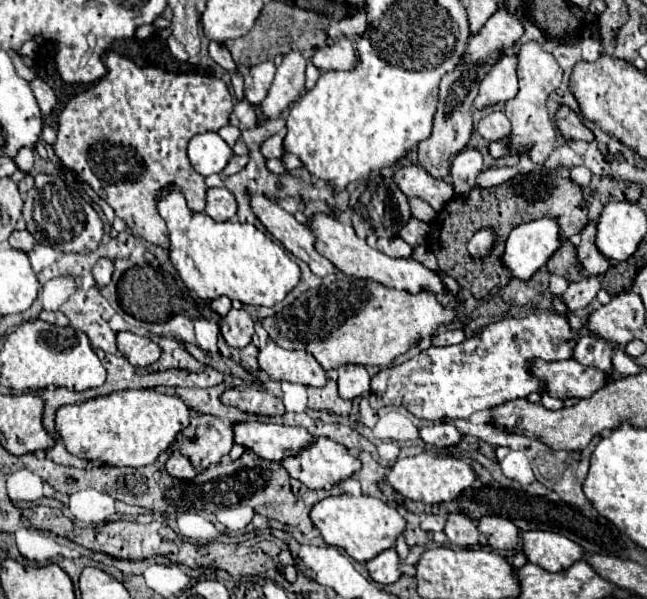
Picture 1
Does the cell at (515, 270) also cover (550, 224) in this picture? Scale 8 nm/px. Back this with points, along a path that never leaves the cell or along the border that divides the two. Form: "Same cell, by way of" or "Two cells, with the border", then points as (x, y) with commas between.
Same cell, by way of (532, 245)

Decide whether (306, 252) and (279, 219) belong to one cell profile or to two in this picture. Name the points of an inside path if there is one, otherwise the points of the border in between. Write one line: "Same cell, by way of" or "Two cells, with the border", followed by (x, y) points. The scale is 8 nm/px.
Same cell, by way of (308, 249)

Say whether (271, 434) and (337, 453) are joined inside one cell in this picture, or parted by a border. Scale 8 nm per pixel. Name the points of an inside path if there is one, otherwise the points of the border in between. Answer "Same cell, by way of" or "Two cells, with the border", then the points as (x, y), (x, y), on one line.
Two cells, with the border (281, 463), (281, 460), (287, 459), (289, 456), (300, 455), (305, 448), (313, 444), (315, 438)

